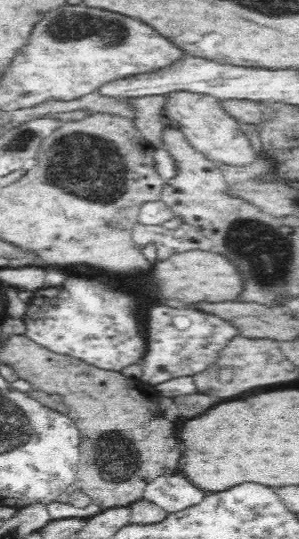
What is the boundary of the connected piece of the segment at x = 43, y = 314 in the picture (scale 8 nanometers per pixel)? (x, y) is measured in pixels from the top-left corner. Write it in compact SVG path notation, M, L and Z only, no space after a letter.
M67 277L61 285L37 289L29 297L23 317L25 336L53 353L81 357L99 369L121 371L145 353L143 305L143 299L111 285L105 277Z

